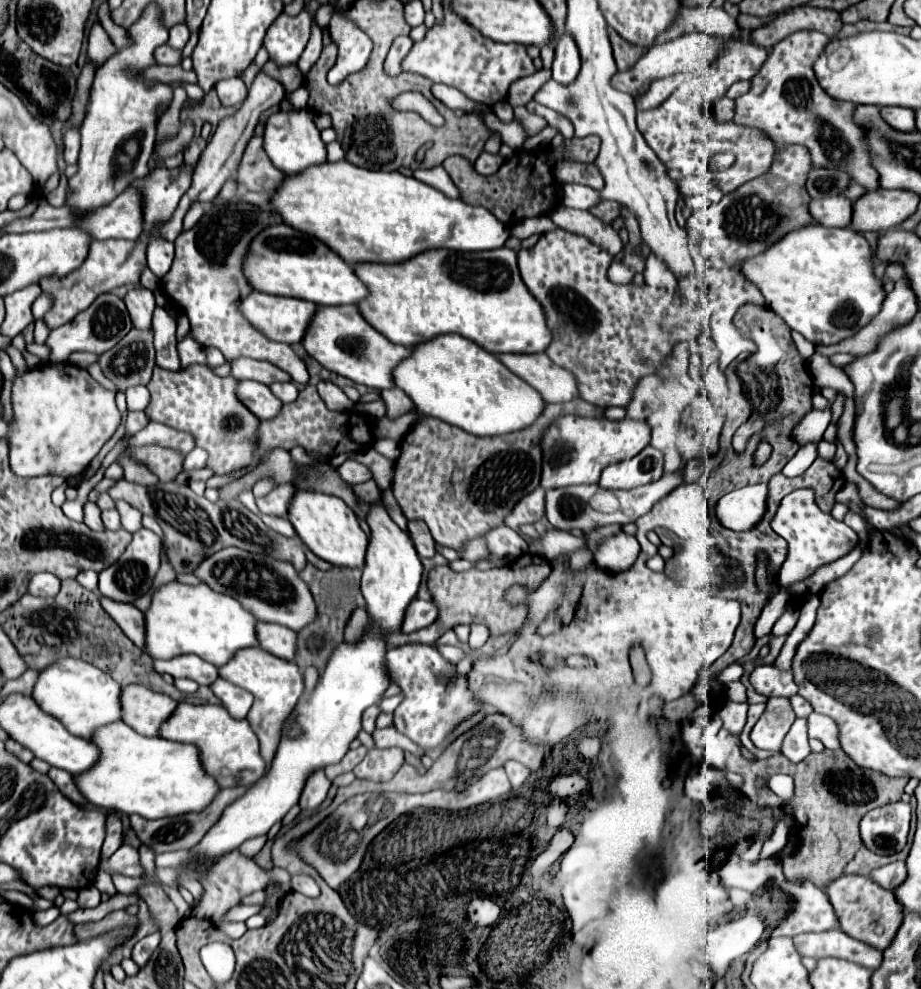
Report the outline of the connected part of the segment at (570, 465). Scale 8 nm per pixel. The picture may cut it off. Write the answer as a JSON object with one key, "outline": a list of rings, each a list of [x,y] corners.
{"outline":[[[566,415],[558,419],[548,433],[544,435],[542,449],[542,487],[544,489],[560,489],[570,485],[586,485],[598,483],[604,467],[630,459],[638,455],[650,443],[650,427],[646,421],[606,421],[606,419],[582,419],[574,415]]]}

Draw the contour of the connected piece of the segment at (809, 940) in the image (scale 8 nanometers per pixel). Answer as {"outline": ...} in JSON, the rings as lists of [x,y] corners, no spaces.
{"outline":[[[840,929],[826,933],[798,935],[794,937],[794,945],[802,957],[814,957],[814,959],[836,957],[868,969],[878,969],[882,963],[882,953],[878,949],[852,939]]]}

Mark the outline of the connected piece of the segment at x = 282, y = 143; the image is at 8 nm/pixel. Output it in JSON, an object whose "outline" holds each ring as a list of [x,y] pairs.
{"outline":[[[310,109],[274,113],[264,127],[264,147],[270,161],[286,175],[298,175],[312,165],[326,163],[326,143],[320,139],[320,131],[314,125],[314,115]]]}

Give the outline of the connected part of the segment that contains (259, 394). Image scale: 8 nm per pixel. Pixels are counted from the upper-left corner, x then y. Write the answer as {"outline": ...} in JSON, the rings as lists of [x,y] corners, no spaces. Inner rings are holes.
{"outline":[[[240,381],[238,395],[242,395],[242,401],[258,415],[260,421],[274,419],[282,411],[282,401],[270,391],[268,385],[262,385],[258,381]]]}

